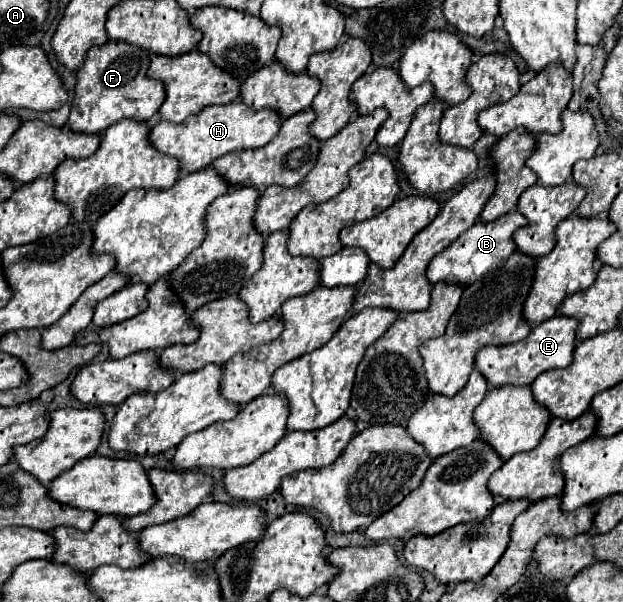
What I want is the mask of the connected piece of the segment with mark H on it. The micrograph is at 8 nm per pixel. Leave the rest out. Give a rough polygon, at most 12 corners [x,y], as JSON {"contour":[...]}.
{"contour":[[235,100],[149,142],[191,174],[223,154],[265,146],[281,118]]}

